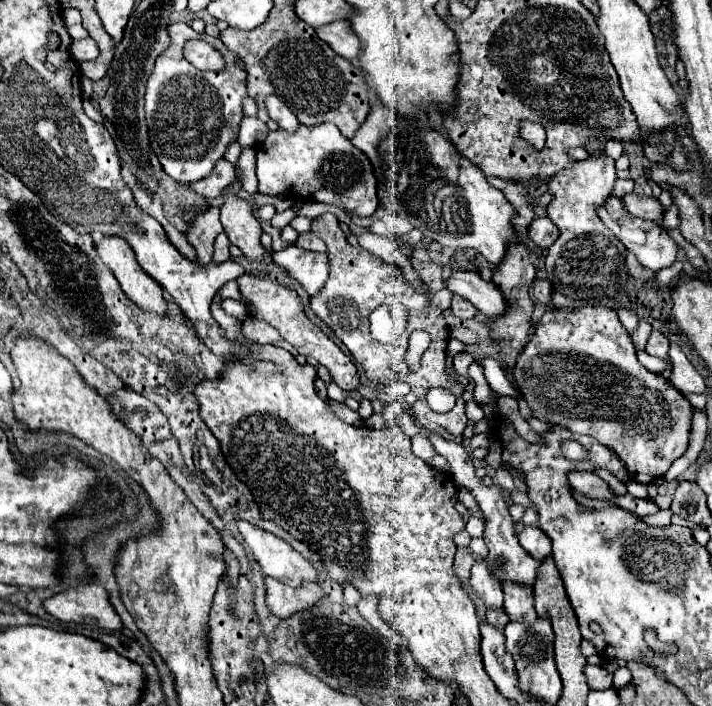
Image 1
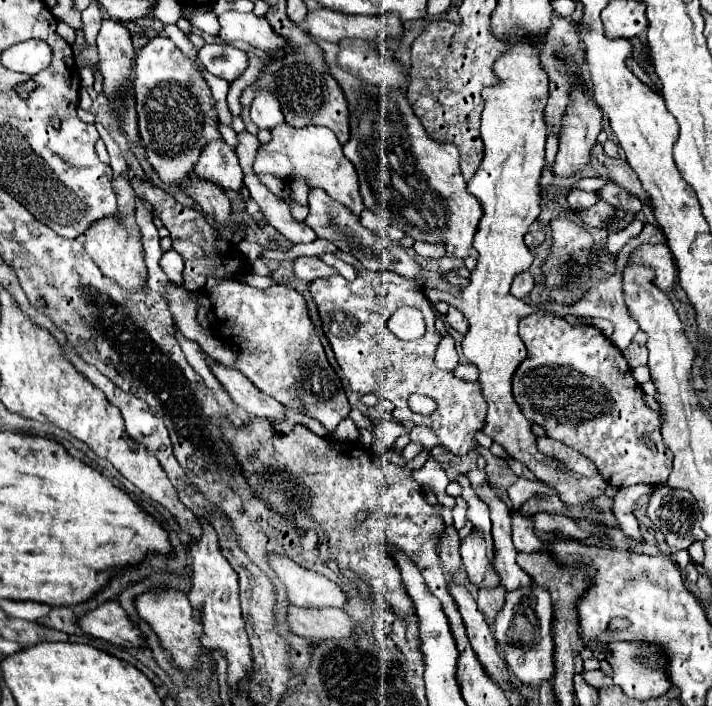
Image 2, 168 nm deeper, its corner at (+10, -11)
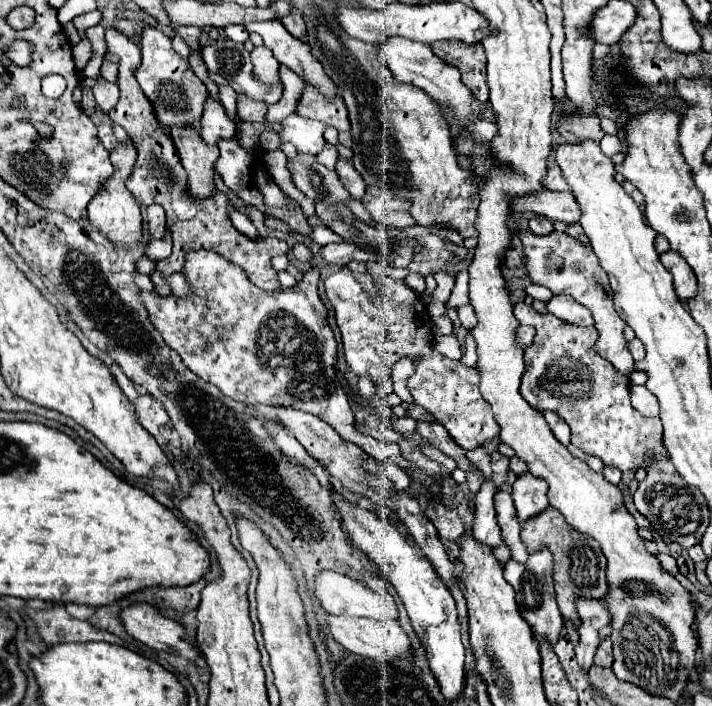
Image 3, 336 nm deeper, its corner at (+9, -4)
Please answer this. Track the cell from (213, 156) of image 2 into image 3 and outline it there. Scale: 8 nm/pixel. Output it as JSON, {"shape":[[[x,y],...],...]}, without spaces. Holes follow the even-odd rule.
{"shape":[[[211,97],[207,99],[205,111],[201,117],[201,137],[207,145],[217,145],[219,139],[235,137],[235,123],[227,117],[223,105],[213,101]]]}

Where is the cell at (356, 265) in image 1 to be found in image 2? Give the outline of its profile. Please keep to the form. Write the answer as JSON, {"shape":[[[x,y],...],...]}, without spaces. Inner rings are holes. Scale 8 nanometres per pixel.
{"shape":[[[336,252],[336,256],[360,270],[356,280],[348,282],[340,274],[332,278],[318,278],[310,284],[310,292],[320,310],[324,334],[328,336],[334,348],[336,362],[340,364],[350,388],[358,394],[374,392],[382,398],[392,400],[396,406],[396,420],[412,420],[416,424],[430,426],[444,448],[448,448],[456,456],[466,456],[478,446],[474,434],[484,426],[486,400],[478,382],[458,380],[454,372],[438,370],[434,366],[436,344],[442,340],[442,336],[434,328],[434,310],[432,306],[428,306],[420,284],[390,270],[364,270],[360,262],[354,260],[354,256],[348,256],[346,252]],[[402,306],[418,308],[422,312],[426,322],[426,334],[422,338],[406,342],[390,332],[388,318]],[[410,394],[424,394],[432,398],[438,404],[438,416],[414,414],[408,406]]]}

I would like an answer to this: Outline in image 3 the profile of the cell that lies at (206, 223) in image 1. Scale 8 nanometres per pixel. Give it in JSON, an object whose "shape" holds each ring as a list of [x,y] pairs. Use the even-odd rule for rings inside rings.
{"shape":[[[157,204],[149,205],[147,208],[147,221],[148,227],[151,229],[151,235],[153,235],[155,239],[165,237],[166,214],[161,206]]]}

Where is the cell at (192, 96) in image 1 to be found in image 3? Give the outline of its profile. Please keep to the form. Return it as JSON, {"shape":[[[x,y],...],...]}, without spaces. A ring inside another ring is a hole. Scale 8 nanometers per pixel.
{"shape":[[[149,25],[141,35],[141,67],[135,71],[135,79],[139,81],[145,97],[151,101],[155,117],[163,129],[169,131],[171,125],[199,125],[209,93],[189,63],[173,49],[171,39]]]}

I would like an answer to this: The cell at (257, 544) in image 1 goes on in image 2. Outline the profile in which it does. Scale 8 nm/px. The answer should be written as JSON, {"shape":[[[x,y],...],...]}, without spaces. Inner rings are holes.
{"shape":[[[270,556],[270,566],[278,574],[278,578],[284,582],[288,590],[288,600],[294,606],[342,608],[348,602],[348,596],[342,592],[342,588],[336,582],[328,580],[326,576],[314,570],[308,570],[296,564],[290,558]]]}

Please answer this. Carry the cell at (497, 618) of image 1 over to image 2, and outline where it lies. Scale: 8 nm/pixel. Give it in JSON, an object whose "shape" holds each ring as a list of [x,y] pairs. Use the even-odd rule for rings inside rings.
{"shape":[[[500,584],[496,588],[480,588],[476,602],[480,612],[486,614],[486,620],[492,622],[504,604],[504,588]]]}

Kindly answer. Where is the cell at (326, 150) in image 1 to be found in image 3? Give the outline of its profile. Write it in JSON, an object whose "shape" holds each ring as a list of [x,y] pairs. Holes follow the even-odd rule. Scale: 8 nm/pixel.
{"shape":[[[289,115],[287,119],[281,121],[281,143],[291,143],[297,147],[299,153],[305,155],[319,155],[325,147],[325,131],[327,125],[323,125],[321,121],[315,119],[305,119],[299,115]]]}

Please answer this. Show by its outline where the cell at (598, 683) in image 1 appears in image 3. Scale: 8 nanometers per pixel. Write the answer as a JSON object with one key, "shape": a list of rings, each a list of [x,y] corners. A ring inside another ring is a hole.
{"shape":[[[609,637],[597,647],[597,653],[595,653],[595,659],[593,659],[593,665],[597,667],[611,667],[613,663],[613,655],[611,655],[611,641]]]}

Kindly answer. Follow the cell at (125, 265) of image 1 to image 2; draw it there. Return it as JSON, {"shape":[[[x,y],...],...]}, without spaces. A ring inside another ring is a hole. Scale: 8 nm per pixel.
{"shape":[[[126,174],[114,176],[112,188],[114,188],[116,198],[118,198],[118,214],[108,216],[104,220],[96,220],[86,230],[84,246],[104,276],[112,278],[122,288],[138,290],[138,288],[142,288],[142,284],[146,280],[146,264],[144,264],[144,248],[142,248],[142,240],[140,240],[142,234],[140,234],[140,228],[138,228],[136,218],[134,218],[136,194],[134,194],[134,190],[130,186],[130,178]]]}

